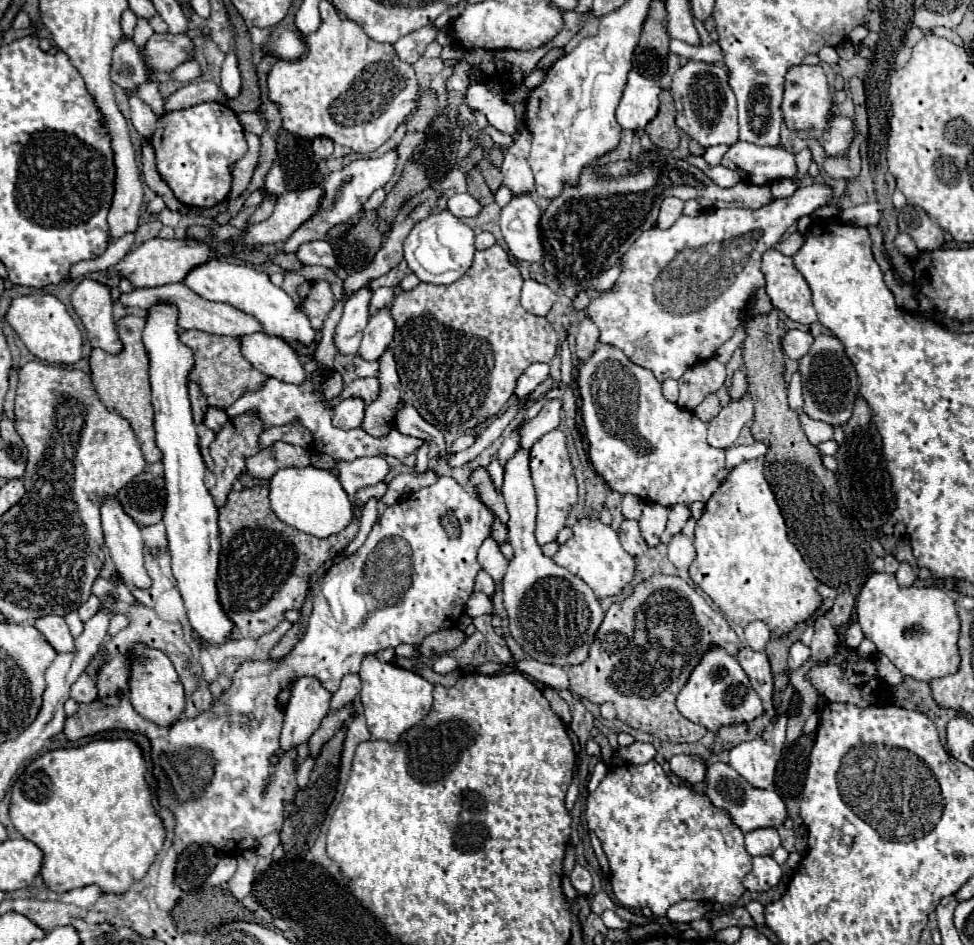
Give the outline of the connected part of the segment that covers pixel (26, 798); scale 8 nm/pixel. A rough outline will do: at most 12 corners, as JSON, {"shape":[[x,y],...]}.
{"shape":[[132,740],[36,758],[10,820],[52,892],[124,894],[164,844]]}

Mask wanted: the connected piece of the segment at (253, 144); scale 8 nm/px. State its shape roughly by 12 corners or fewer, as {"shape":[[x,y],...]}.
{"shape":[[246,132],[246,156],[230,166],[234,200],[246,190],[258,164],[260,138]]}

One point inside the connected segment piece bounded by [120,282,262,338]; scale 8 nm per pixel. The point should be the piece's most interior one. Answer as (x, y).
(195, 312)

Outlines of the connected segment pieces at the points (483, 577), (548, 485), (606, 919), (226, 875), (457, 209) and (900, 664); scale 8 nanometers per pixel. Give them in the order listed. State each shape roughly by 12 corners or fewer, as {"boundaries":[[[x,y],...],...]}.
{"boundaries":[[[480,570],[474,588],[490,596],[494,582],[484,570]],[[562,430],[532,448],[536,540],[554,542],[578,502]],[[616,912],[600,914],[608,928],[630,928],[630,922],[618,918]],[[223,856],[208,884],[220,886],[228,882],[237,869],[237,861],[232,856]],[[466,194],[448,198],[448,210],[458,218],[472,218],[482,204]],[[872,574],[858,624],[906,676],[958,670],[958,614],[942,588]]]}

